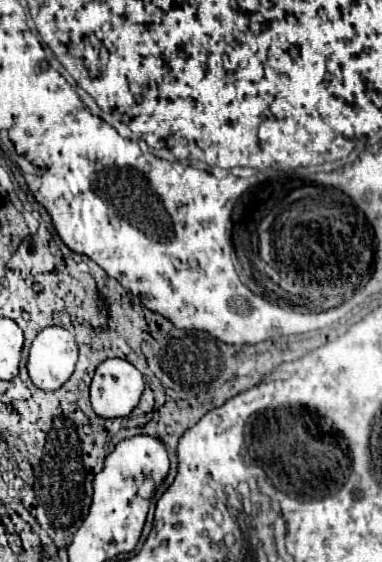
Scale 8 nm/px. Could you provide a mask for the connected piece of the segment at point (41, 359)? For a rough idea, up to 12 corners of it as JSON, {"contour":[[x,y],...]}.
{"contour":[[60,328],[32,342],[28,376],[58,390],[74,372],[78,346]]}

